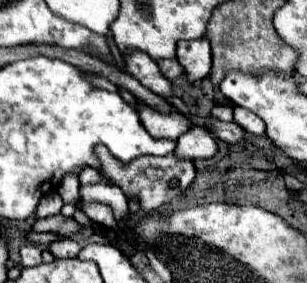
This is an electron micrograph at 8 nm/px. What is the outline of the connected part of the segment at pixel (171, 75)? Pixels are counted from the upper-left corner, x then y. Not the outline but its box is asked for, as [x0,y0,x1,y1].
[160,59,184,81]

